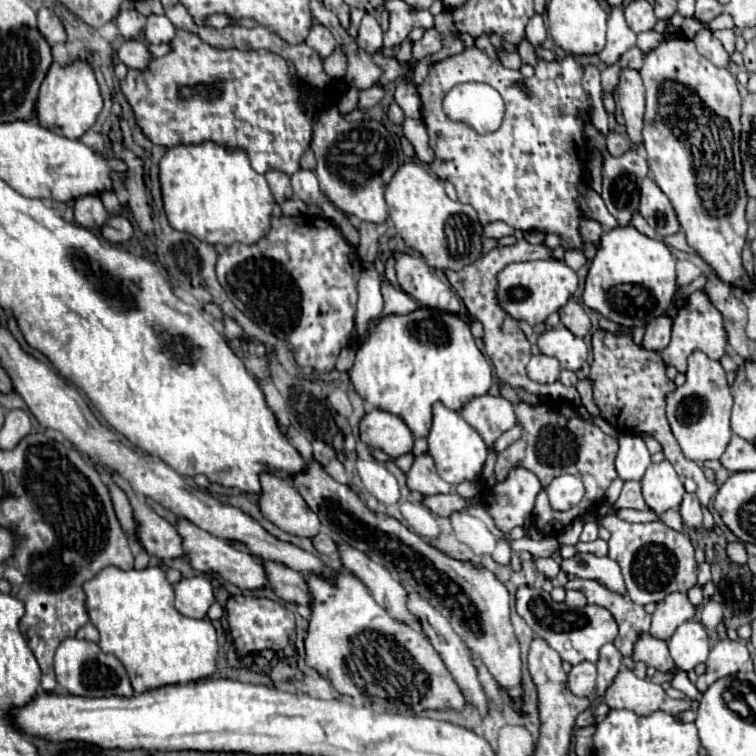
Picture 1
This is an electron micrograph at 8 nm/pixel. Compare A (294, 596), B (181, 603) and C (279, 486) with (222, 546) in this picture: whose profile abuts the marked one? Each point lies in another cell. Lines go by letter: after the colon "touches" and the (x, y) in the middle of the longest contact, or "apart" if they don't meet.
A: touches (266, 573)
B: touches (204, 574)
C: apart

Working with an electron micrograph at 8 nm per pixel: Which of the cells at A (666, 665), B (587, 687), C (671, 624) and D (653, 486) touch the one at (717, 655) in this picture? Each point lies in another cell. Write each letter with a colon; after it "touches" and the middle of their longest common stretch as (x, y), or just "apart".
A: apart
B: apart
C: apart
D: apart

